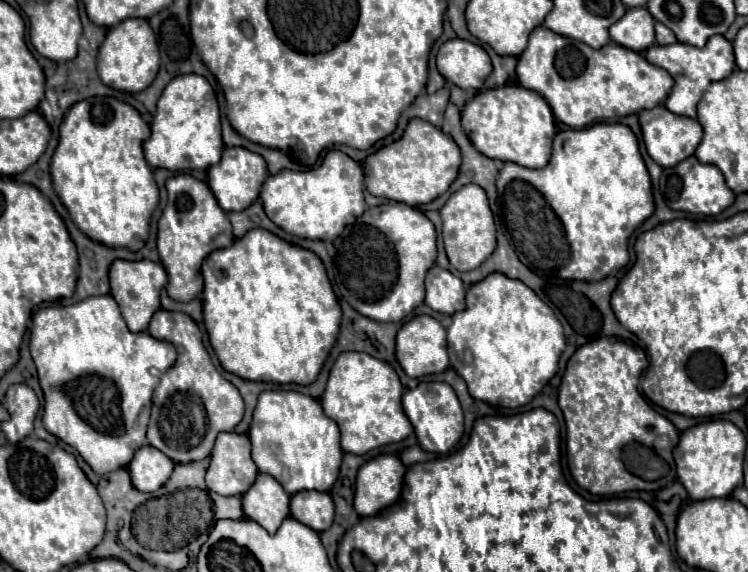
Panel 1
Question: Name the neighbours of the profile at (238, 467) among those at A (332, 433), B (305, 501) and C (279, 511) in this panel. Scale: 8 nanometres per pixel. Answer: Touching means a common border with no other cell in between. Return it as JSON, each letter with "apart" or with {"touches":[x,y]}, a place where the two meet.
{"A":{"touches":[250,454]},"B":"apart","C":{"touches":[251,484]}}

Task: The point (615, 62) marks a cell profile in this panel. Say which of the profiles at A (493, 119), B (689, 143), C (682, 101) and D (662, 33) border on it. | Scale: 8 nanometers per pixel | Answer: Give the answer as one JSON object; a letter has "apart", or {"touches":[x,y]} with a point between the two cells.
{"A":{"touches":[541,97]},"B":{"touches":[649,108]},"C":{"touches":[665,71]},"D":"apart"}

